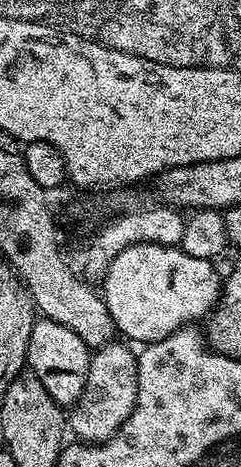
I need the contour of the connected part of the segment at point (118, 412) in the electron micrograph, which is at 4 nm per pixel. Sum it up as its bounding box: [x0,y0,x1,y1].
[68,340,139,443]

